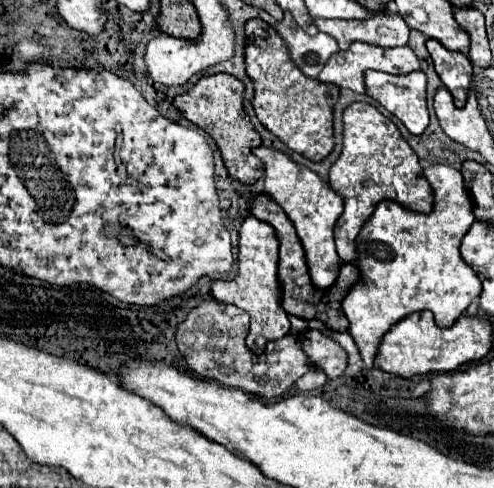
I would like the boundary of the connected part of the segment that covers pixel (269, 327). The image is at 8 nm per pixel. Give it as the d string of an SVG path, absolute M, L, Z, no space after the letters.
M249 215L239 227L237 277L231 281L221 281L221 279L211 281L211 295L217 301L233 303L249 313L251 327L245 343L257 355L263 353L265 343L269 339L279 339L289 333L289 319L281 307L281 289L277 283L277 253L279 253L279 241L275 237L275 229L269 223Z

